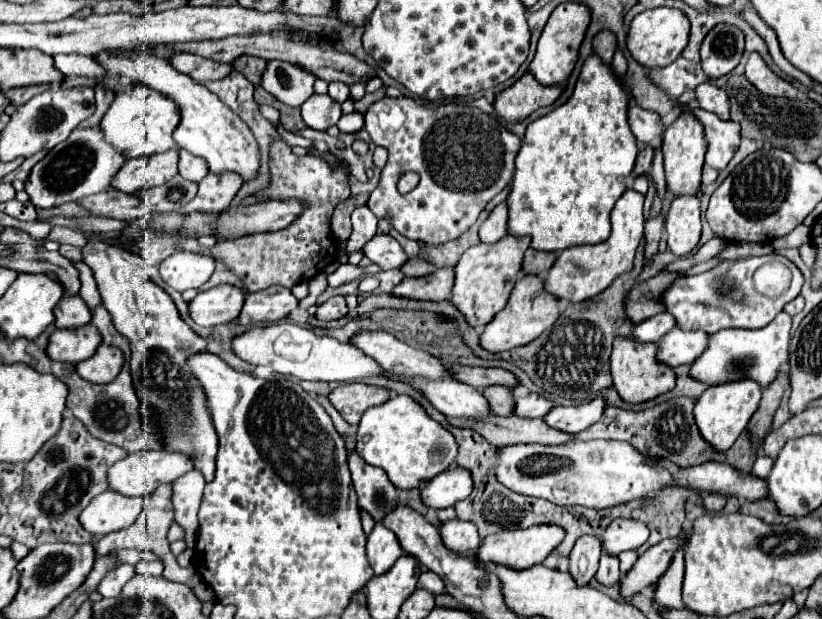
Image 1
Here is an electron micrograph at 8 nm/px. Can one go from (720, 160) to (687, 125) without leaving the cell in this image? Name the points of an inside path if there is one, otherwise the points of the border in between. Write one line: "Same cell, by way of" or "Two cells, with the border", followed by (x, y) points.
Two cells, with the border (692, 109), (695, 117), (703, 124), (705, 137), (708, 141), (704, 164)

